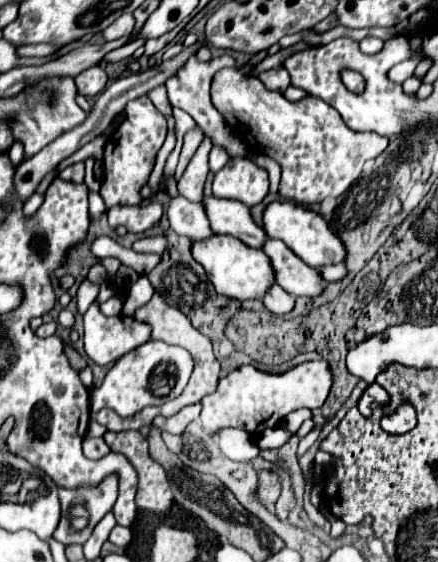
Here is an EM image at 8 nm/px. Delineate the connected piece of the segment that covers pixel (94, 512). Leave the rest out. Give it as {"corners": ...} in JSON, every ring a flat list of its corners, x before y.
{"corners":[[117,484,77,486,75,490,59,488,61,522,55,538,61,544,83,544,95,524,113,508,117,500]]}

